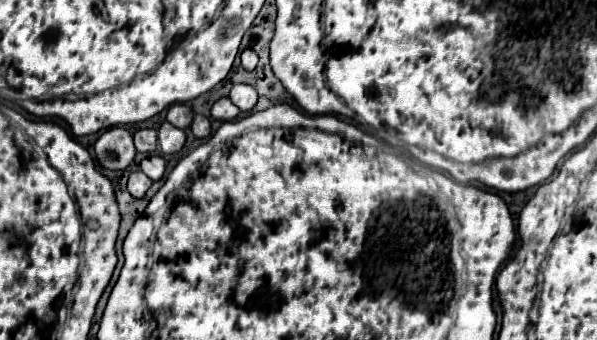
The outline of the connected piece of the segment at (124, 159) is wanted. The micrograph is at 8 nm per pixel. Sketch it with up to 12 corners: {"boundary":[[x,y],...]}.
{"boundary":[[126,128],[106,130],[94,144],[100,166],[124,170],[136,156]]}

